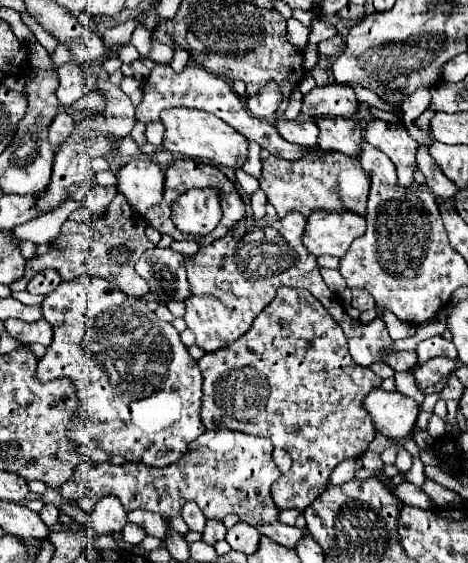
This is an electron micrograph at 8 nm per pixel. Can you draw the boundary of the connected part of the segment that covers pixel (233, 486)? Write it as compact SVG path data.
M211 430L203 432L179 462L171 466L155 468L143 462L125 462L115 466L111 462L95 464L81 462L75 476L61 486L61 496L65 500L77 500L85 494L99 502L103 496L117 496L125 510L151 510L163 518L173 518L181 514L185 502L193 500L203 510L207 518L223 520L227 514L239 514L243 522L251 526L263 522L277 522L279 508L271 500L271 484L281 476L273 458L273 446L267 438L247 436L233 430Z

